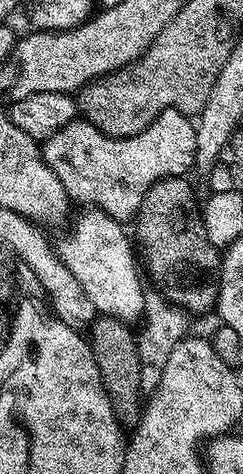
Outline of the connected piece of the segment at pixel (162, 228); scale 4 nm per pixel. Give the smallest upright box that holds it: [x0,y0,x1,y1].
[133,177,221,316]

